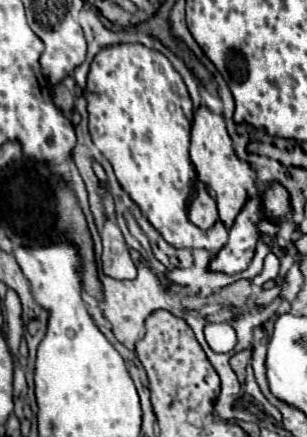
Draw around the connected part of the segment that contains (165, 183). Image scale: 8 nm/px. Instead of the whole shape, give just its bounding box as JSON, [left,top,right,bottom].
[86,44,222,252]

